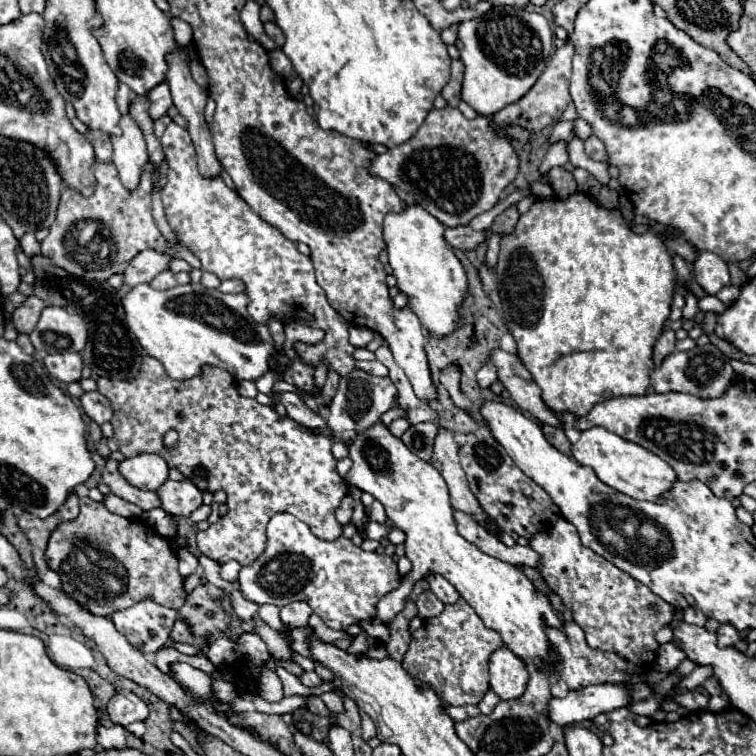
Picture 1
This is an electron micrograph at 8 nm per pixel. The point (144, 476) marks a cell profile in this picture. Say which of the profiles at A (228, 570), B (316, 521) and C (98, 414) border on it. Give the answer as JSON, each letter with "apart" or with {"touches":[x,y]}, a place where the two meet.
{"A":"apart","B":{"touches":[152,452]},"C":"apart"}

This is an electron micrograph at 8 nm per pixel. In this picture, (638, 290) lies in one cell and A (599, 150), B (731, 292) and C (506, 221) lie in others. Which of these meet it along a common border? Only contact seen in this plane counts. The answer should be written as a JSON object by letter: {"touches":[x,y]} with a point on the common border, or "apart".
{"A":"apart","B":"apart","C":{"touches":[513,227]}}

